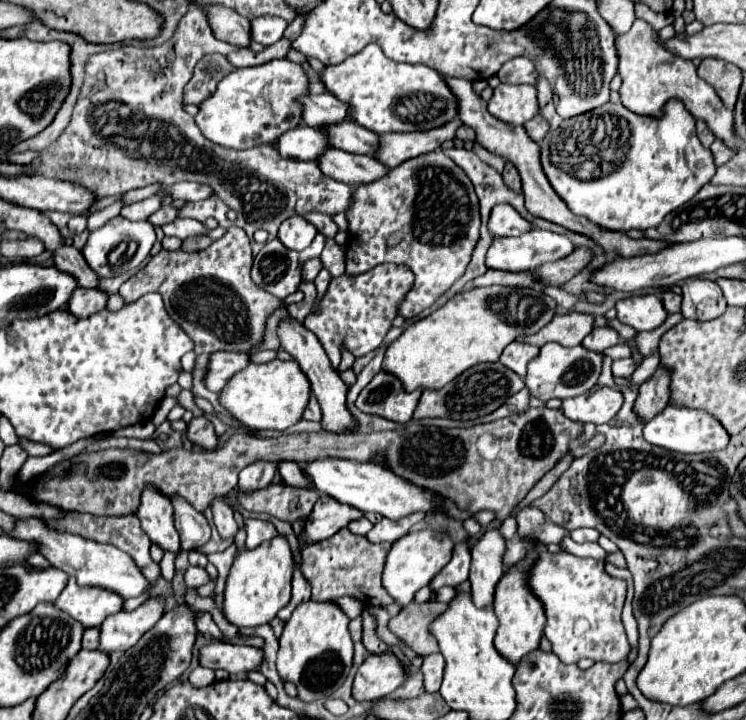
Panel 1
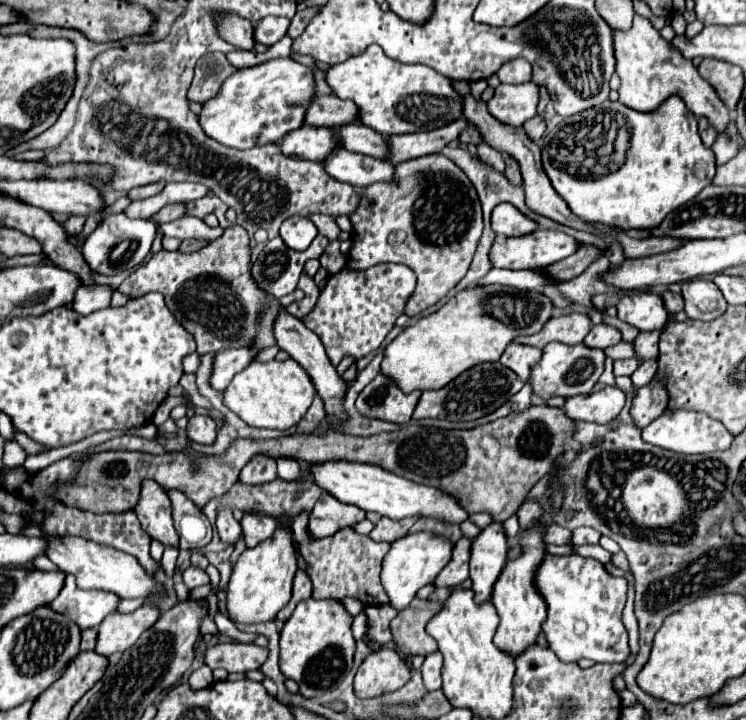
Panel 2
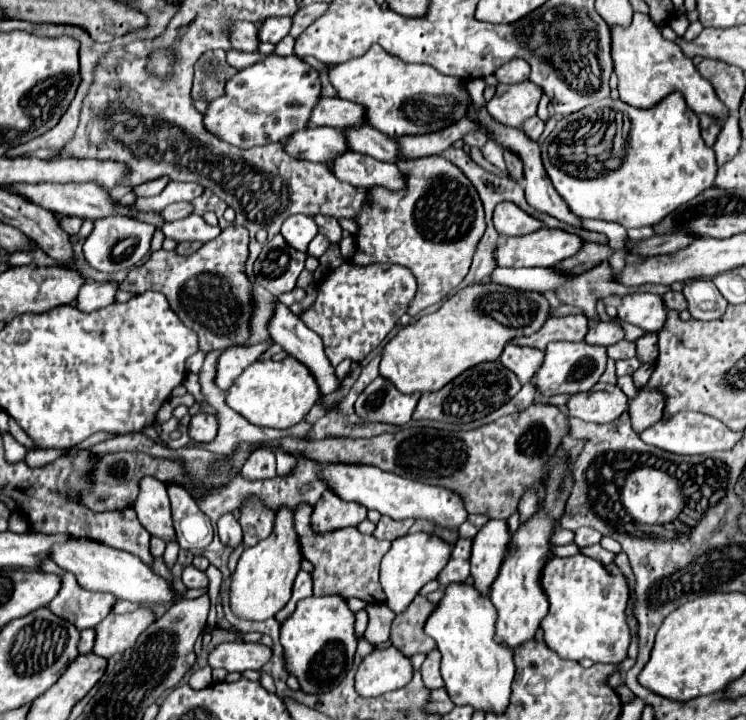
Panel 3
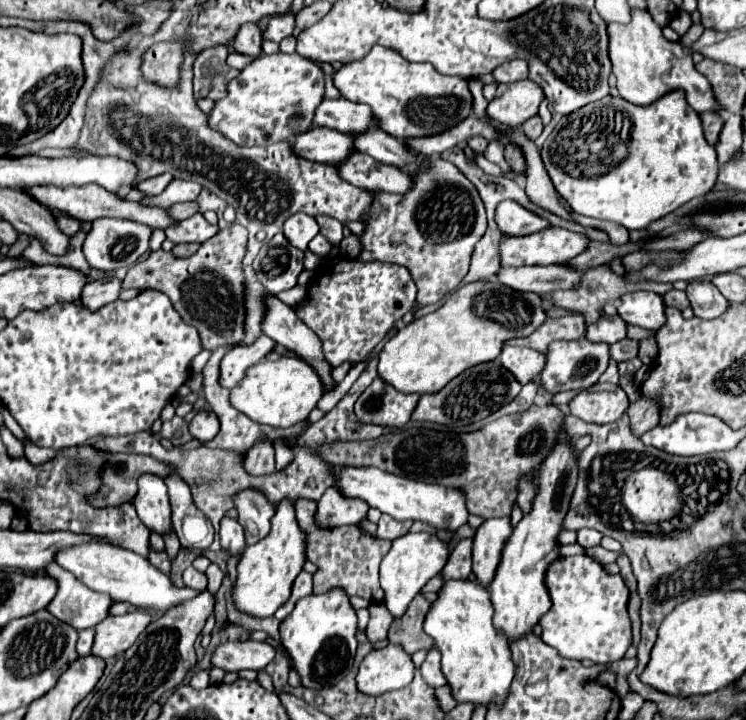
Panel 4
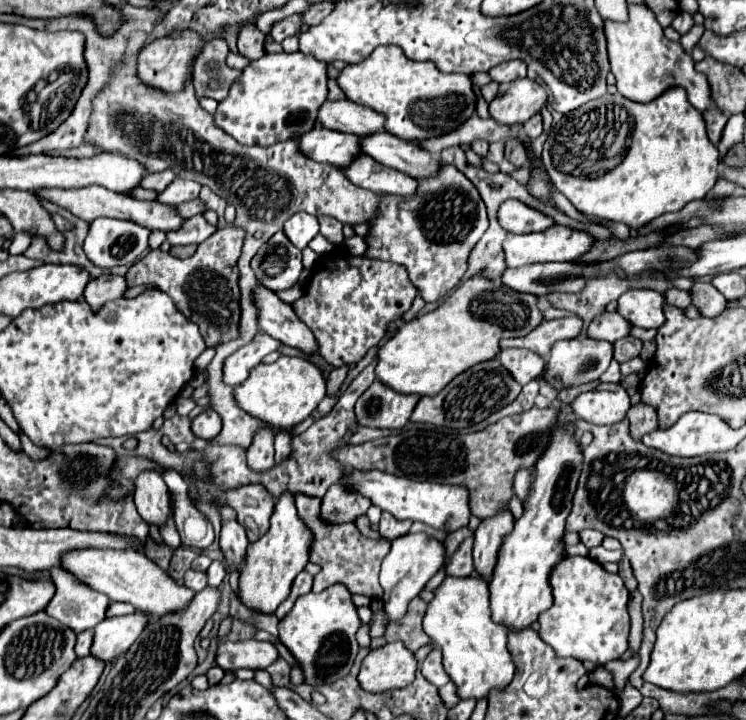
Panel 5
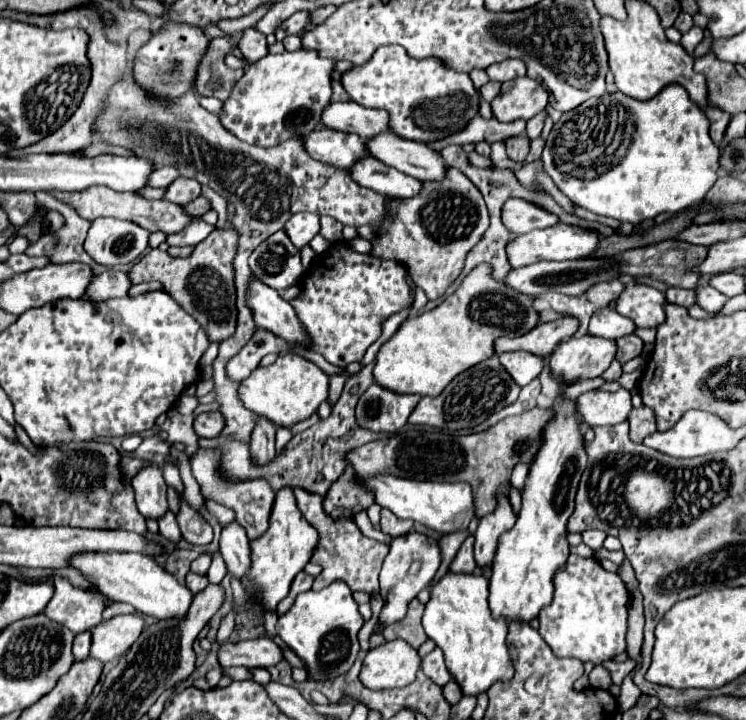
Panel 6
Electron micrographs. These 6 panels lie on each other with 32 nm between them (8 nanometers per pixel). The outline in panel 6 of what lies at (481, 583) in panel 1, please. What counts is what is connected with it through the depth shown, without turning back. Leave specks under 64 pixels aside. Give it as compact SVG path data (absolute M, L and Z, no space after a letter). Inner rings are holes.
M500 498L498 500L498 508L480 518L480 524L478 524L478 530L474 532L474 560L476 560L476 566L484 568L484 566L492 566L492 560L494 560L494 554L496 554L496 548L498 548L498 538L510 530L516 522L516 516L512 512L512 506L506 498Z

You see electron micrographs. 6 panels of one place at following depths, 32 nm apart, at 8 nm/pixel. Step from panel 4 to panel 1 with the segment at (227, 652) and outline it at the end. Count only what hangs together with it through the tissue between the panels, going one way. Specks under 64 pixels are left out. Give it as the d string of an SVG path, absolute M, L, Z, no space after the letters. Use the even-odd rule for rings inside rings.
M212 642L204 648L200 648L198 662L204 668L222 668L230 674L240 674L240 672L250 672L256 670L262 662L262 650L252 648L252 646L238 646L238 644L228 644L228 642Z

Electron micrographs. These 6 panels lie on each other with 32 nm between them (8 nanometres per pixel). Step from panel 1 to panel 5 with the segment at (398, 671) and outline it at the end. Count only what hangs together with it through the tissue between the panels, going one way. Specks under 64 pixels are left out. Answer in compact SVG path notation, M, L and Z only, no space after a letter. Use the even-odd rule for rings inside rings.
M392 642L382 648L370 650L362 660L358 682L360 688L372 694L404 688L414 680L418 664L414 654L402 646L402 642Z

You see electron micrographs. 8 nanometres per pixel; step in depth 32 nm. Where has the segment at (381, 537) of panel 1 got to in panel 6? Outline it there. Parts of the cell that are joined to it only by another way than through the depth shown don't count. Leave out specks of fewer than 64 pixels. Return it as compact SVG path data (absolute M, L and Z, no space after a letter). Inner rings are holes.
M382 510L382 520L380 520L380 530L392 538L398 538L398 536L404 536L410 532L414 522L410 520L398 520L394 518L394 514L390 514L390 510Z

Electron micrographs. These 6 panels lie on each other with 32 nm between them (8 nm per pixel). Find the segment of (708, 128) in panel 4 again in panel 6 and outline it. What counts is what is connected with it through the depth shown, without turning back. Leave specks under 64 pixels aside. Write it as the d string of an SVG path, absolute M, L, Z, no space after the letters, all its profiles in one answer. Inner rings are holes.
M708 106L706 110L706 118L710 122L710 138L714 144L720 144L724 140L724 132L726 132L726 126L730 122L730 116L722 110L718 110L716 106Z

